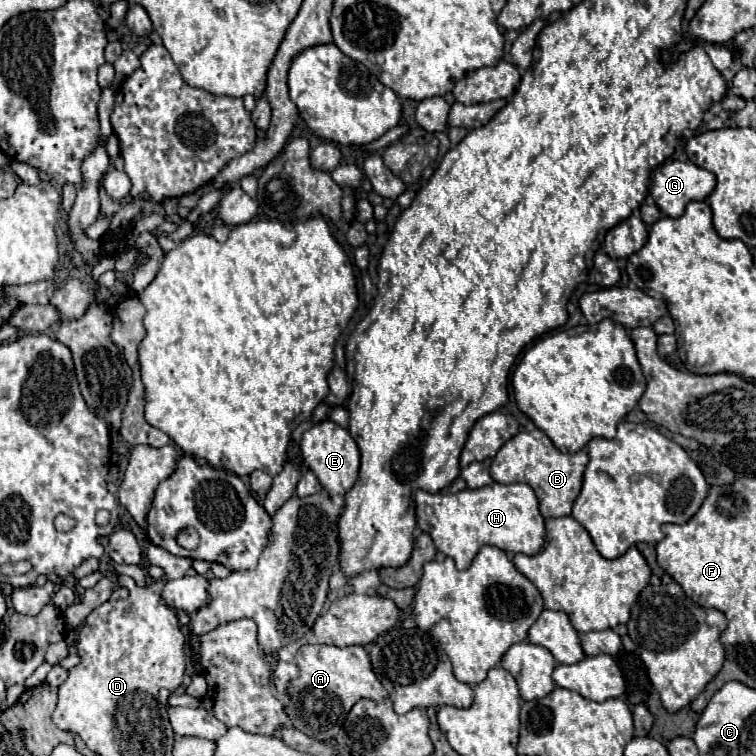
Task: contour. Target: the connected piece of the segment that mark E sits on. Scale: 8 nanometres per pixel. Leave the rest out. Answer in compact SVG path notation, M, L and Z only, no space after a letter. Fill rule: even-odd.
M321 420L313 428L309 428L303 438L301 438L301 454L305 464L309 466L311 472L321 480L323 488L329 494L345 494L355 482L357 482L357 472L359 472L359 448L351 434L335 424L333 420Z

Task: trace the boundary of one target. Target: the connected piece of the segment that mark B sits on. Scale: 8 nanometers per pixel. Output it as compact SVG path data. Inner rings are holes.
M541 430L519 432L509 442L505 442L503 448L497 452L497 456L493 458L491 478L499 484L515 484L515 482L529 484L539 498L543 518L559 518L571 514L573 502L583 486L583 472L587 462L589 454L585 450L579 450L575 454L563 454Z

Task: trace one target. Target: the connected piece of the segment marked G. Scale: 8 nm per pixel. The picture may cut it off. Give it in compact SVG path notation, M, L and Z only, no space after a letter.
M669 160L653 170L651 196L661 212L679 218L693 200L705 200L715 188L713 172L691 162Z

